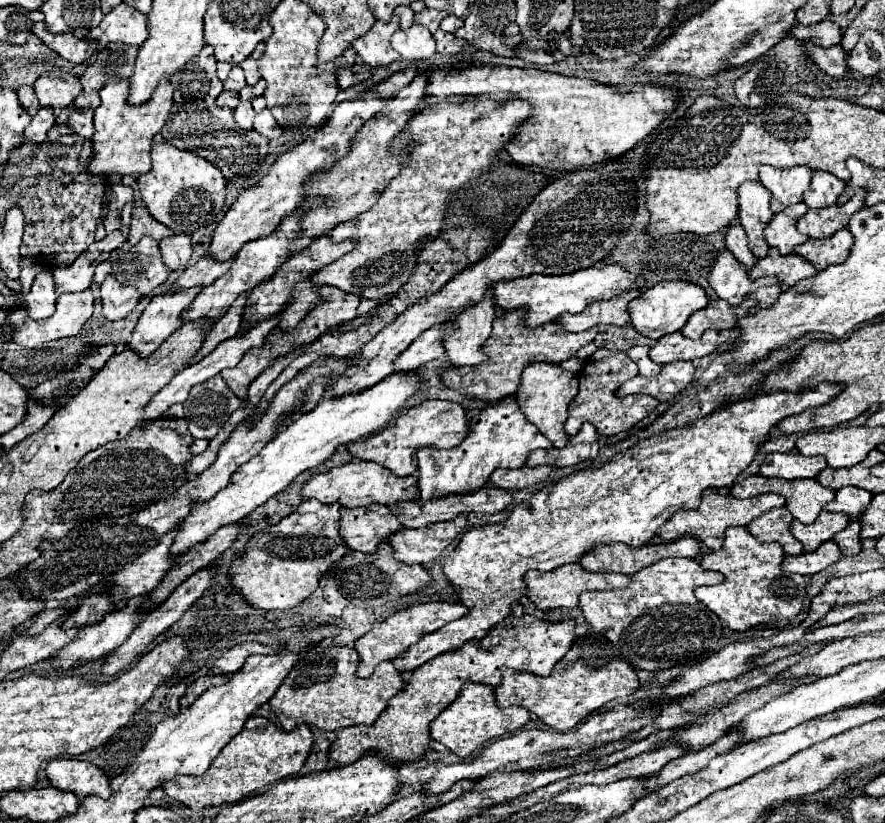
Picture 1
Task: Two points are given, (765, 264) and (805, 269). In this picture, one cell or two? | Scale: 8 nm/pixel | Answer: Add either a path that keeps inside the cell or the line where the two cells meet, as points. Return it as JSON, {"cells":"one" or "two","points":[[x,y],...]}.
{"cells":"one","points":[[786,260]]}

